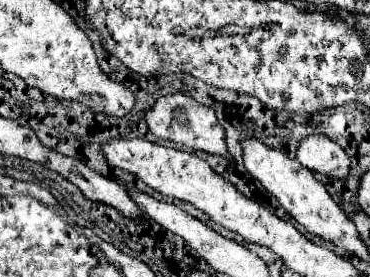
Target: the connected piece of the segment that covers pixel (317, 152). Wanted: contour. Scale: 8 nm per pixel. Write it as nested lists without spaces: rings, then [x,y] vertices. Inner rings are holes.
[[[323,134],[303,138],[297,150],[297,160],[313,172],[339,180],[345,180],[351,170],[351,160],[347,152]]]

